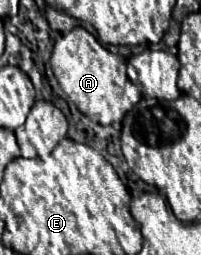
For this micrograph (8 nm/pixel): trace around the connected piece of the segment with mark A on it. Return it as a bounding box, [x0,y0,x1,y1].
[51,27,141,125]

